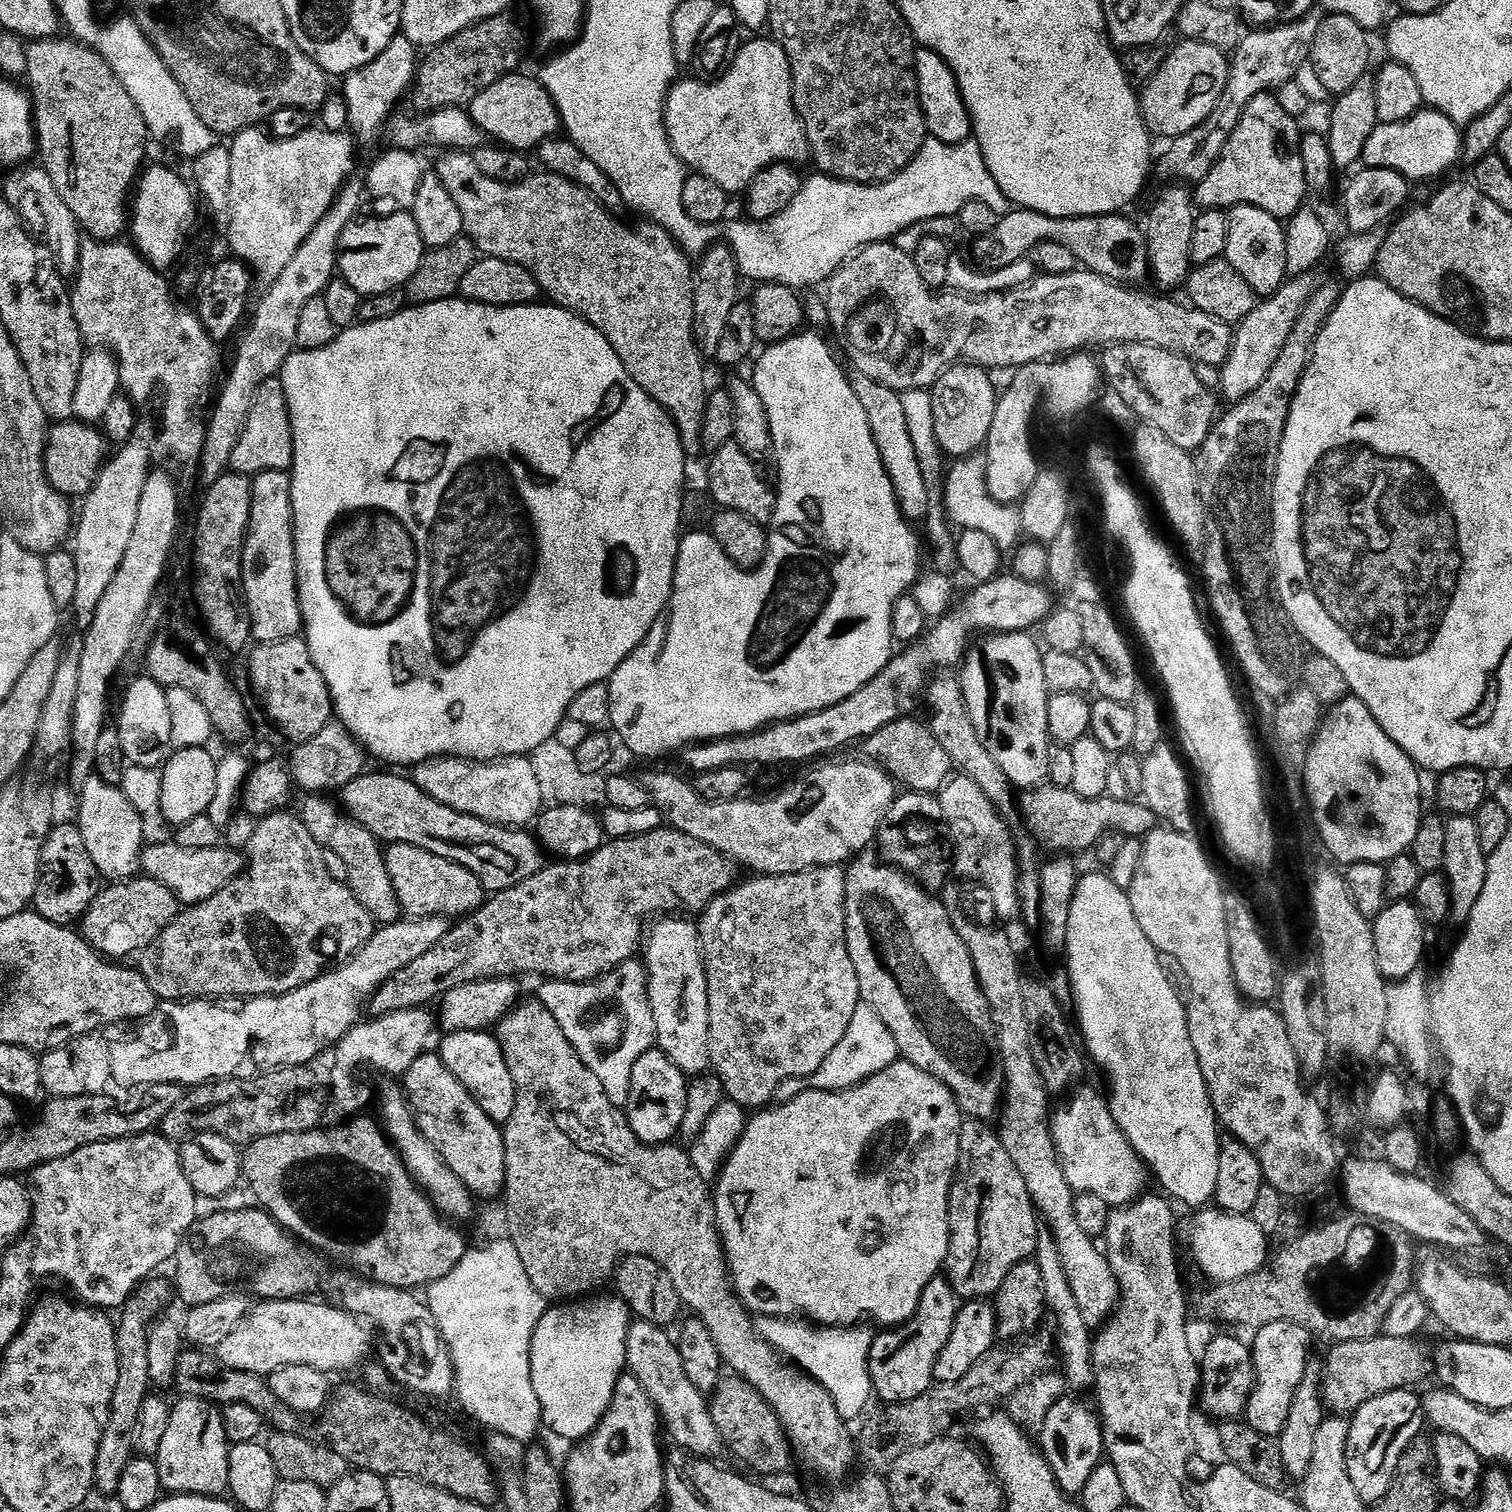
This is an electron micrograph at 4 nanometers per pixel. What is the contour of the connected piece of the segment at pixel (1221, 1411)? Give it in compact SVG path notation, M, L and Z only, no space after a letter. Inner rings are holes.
M1216 1336L1204 1348L1204 1356L1200 1360L1200 1391L1198 1393L1199 1407L1204 1407L1208 1416L1213 1416L1216 1422L1236 1422L1248 1411L1248 1399L1252 1387L1256 1384L1256 1371L1252 1361L1252 1349L1236 1336Z

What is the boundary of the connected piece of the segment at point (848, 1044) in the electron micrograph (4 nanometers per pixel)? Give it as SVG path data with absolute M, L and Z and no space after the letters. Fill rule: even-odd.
M862 1002L854 1010L844 1037L838 1042L838 1046L834 1046L834 1050L830 1050L830 1054L826 1054L826 1062L818 1066L818 1070L810 1078L810 1084L812 1088L823 1092L841 1092L886 1070L899 1059L900 1051L892 1032L881 1022L878 1014L874 1014L872 1007Z

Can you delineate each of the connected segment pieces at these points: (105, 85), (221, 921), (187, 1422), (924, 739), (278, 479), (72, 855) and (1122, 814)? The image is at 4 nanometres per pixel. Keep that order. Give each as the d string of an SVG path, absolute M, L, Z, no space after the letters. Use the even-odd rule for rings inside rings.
M71 38L60 39L37 40L27 45L26 82L32 98L38 160L81 229L93 240L116 242L123 232L125 235L130 197L145 167L144 155L150 145L148 127L138 106L134 106L134 98L126 94L103 58Z
M281 810L263 817L257 823L254 836L250 838L246 849L247 855L250 857L250 863L246 870L241 872L235 880L231 880L225 888L218 890L218 894L214 894L214 898L210 898L201 904L185 907L176 920L170 922L170 926L166 926L166 930L162 930L159 938L150 947L144 949L139 957L139 960L141 960L140 964L138 963L138 970L146 978L146 982L150 982L150 990L154 990L154 994L161 1001L178 1000L183 1002L209 998L285 996L287 992L297 992L304 984L317 980L318 977L324 975L326 969L333 962L352 959L359 948L363 948L368 939L376 933L378 925L366 910L366 906L362 906L362 902L358 902L358 898L354 898L354 894L348 889L345 881L336 880L330 874L330 870L326 870L325 851L318 846L318 842L314 842L310 830L306 830L306 826L300 821L299 815L287 816L288 814L287 811Z
M181 1395L177 1404L171 1405L170 1426L166 1426L166 1434L162 1437L162 1446L158 1446L154 1457L158 1466L158 1478L162 1478L164 1492L178 1496L214 1496L223 1497L228 1492L228 1435L224 1425L223 1411L211 1400L203 1400L197 1396Z
M901 718L882 726L882 730L868 737L866 747L867 755L875 758L897 785L913 792L939 793L939 788L941 791L945 787L946 781L953 775L951 772L954 772L952 759L946 750L942 750L942 746L938 746L938 738L934 738L927 723L920 721L919 724L916 718Z
M263 472L252 480L252 509L242 554L242 595L252 623L252 640L269 644L300 636L304 615L296 582L296 530L292 527L292 477L288 472Z
M57 823L42 846L40 877L38 886L34 890L31 907L39 916L50 922L72 926L83 921L86 910L94 902L101 887L100 871L90 859L90 853L86 850L86 842L82 839L79 827L75 823Z
M1040 786L1028 790L1019 797L1018 812L1024 815L1024 824L1032 831L1032 836L1052 854L1077 854L1087 848L1095 849L1101 837L1117 832L1127 838L1143 838L1157 828L1156 815L1145 808L1143 803L1119 800L1113 794L1105 794L1098 800L1082 798L1071 787L1048 788Z

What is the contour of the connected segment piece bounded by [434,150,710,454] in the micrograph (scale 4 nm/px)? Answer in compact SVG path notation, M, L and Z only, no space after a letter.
M448 150L441 156L444 157L437 162L434 175L450 190L450 198L454 198L458 210L462 210L464 236L476 243L477 253L526 269L551 303L581 316L597 328L606 342L614 346L634 382L672 417L685 453L692 454L695 448L699 449L710 388L704 385L705 361L692 337L696 293L694 264L675 238L665 228L651 222L644 222L641 228L619 224L609 209L561 176L532 174L521 183L503 184L486 178L467 151Z

